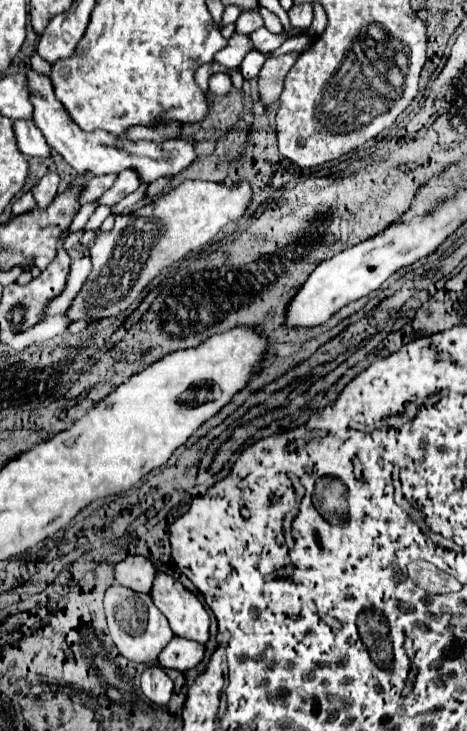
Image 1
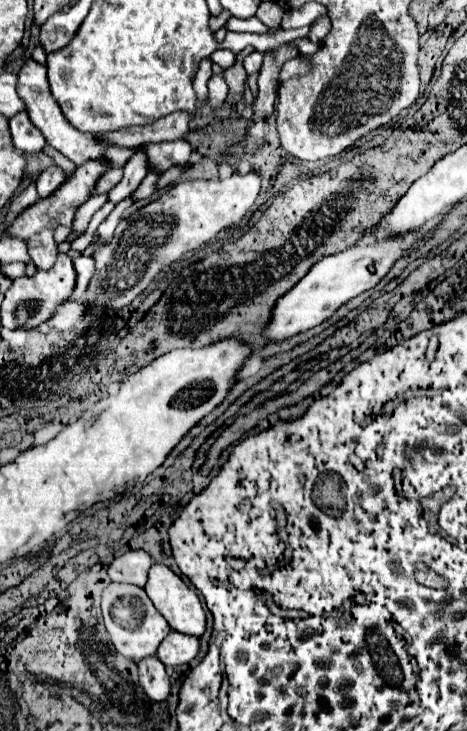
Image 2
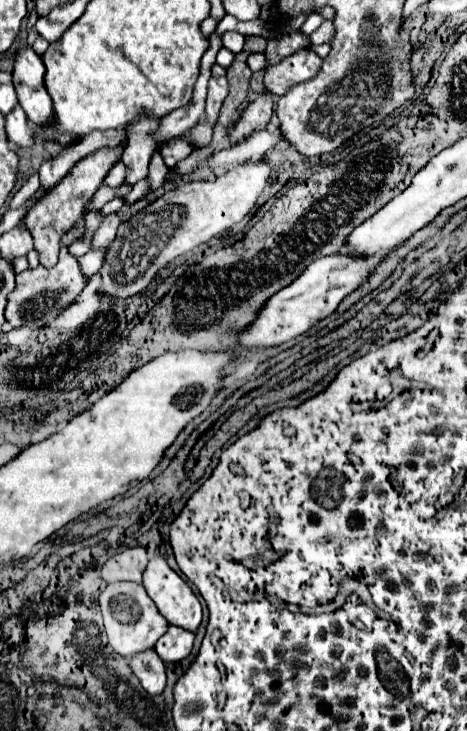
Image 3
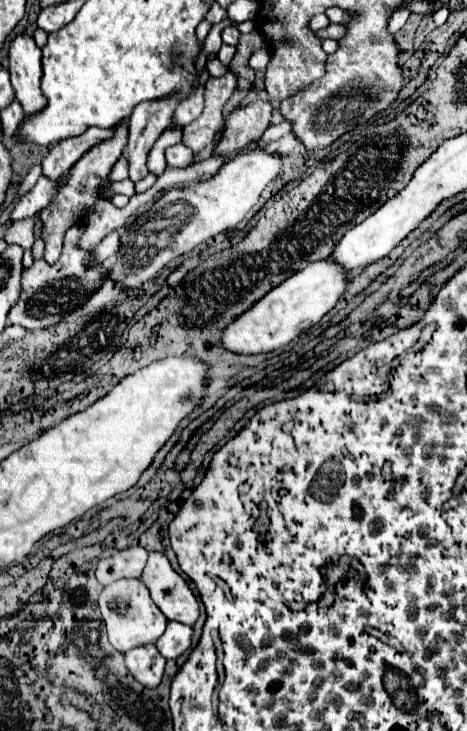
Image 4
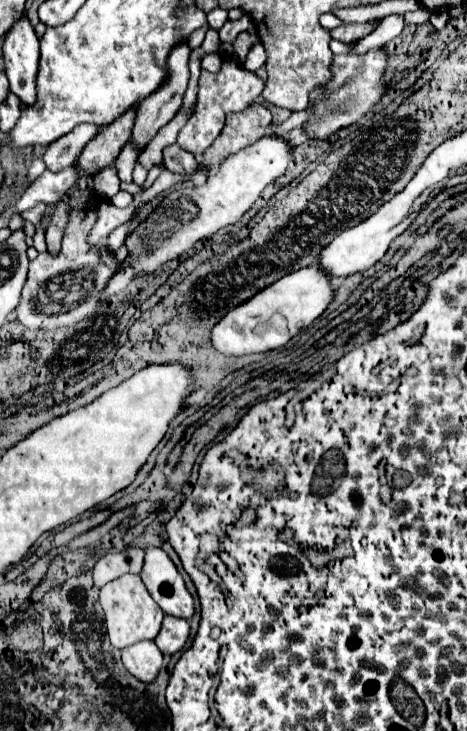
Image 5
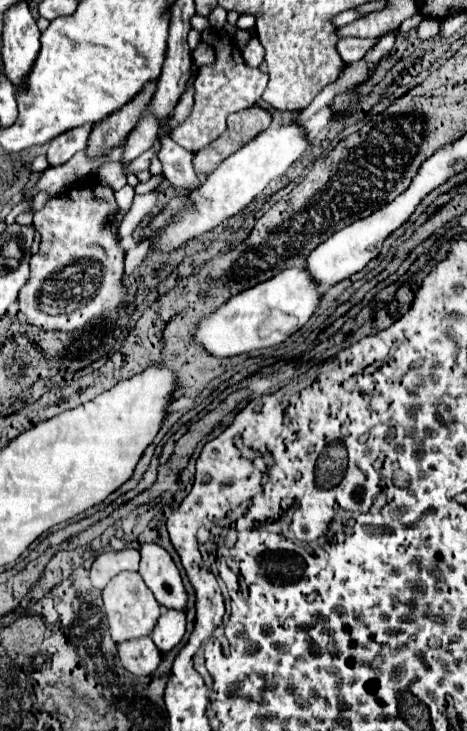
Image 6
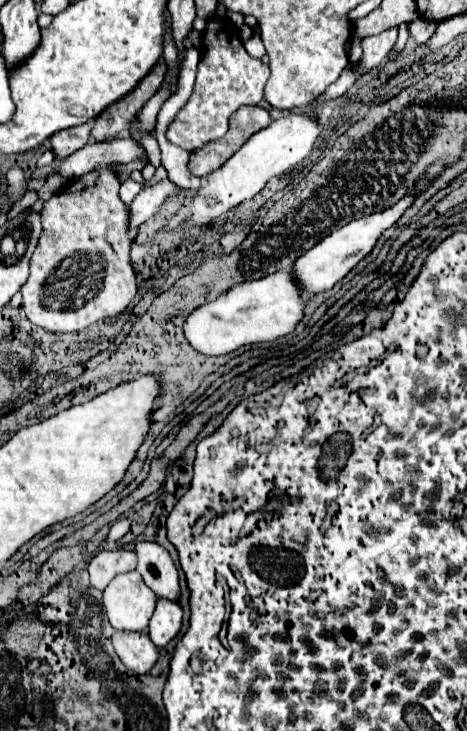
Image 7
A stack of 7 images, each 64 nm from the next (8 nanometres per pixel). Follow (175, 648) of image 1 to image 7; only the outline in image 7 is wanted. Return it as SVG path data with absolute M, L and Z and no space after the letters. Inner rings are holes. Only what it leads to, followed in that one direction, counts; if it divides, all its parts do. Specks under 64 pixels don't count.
M166 598L156 600L156 610L148 624L148 634L156 646L166 646L182 626L182 608Z

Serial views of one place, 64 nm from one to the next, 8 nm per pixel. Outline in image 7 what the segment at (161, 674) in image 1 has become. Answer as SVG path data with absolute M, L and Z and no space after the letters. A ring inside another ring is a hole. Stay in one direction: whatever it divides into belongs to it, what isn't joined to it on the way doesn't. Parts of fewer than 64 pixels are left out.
M114 632L112 644L124 666L132 672L146 674L158 660L158 648L146 632Z

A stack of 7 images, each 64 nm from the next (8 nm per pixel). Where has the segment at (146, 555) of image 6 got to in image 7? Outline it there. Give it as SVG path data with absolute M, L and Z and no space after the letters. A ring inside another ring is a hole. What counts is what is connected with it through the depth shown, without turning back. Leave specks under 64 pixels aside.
M136 542L134 552L138 556L136 570L142 574L144 582L156 592L156 596L176 602L180 596L180 584L168 550L156 542Z

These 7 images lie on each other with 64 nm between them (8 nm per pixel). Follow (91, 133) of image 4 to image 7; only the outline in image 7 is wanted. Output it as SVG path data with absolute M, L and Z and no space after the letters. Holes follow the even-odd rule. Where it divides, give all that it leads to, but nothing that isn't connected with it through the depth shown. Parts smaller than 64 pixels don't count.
M86 122L82 126L60 130L60 132L56 132L56 136L50 136L54 154L58 158L66 158L66 156L74 154L78 148L82 148L90 140L90 128L92 126Z

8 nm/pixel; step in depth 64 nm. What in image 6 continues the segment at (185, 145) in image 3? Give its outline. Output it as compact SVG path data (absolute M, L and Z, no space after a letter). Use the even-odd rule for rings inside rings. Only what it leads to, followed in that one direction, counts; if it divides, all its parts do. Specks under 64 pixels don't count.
M160 134L160 152L158 158L164 168L164 176L174 188L194 190L198 184L198 176L192 170L192 152L176 146L168 138L168 134Z

